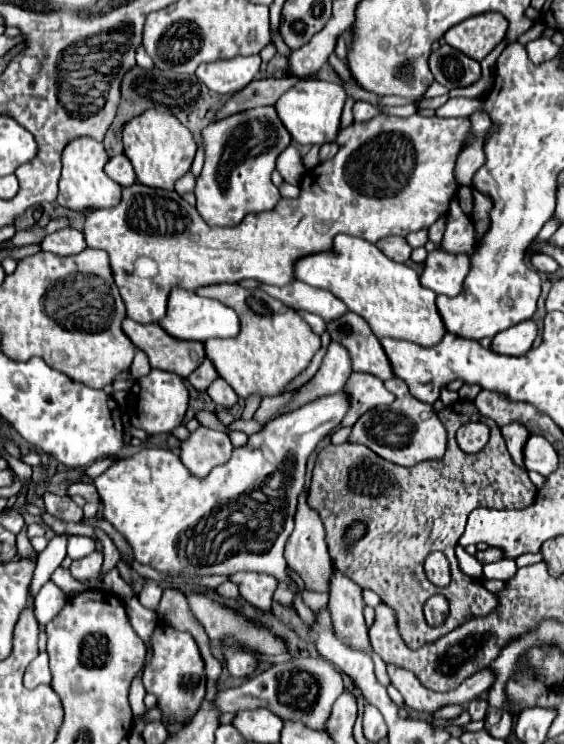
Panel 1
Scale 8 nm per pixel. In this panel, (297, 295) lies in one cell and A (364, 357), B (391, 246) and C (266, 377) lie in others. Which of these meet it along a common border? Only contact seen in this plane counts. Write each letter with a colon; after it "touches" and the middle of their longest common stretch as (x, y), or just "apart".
A: touches (338, 319)
B: apart
C: touches (277, 299)

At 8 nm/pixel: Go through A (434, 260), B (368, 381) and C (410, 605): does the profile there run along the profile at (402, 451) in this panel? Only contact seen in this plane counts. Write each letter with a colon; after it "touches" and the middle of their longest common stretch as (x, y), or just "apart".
A: apart
B: touches (378, 405)
C: touches (418, 461)

